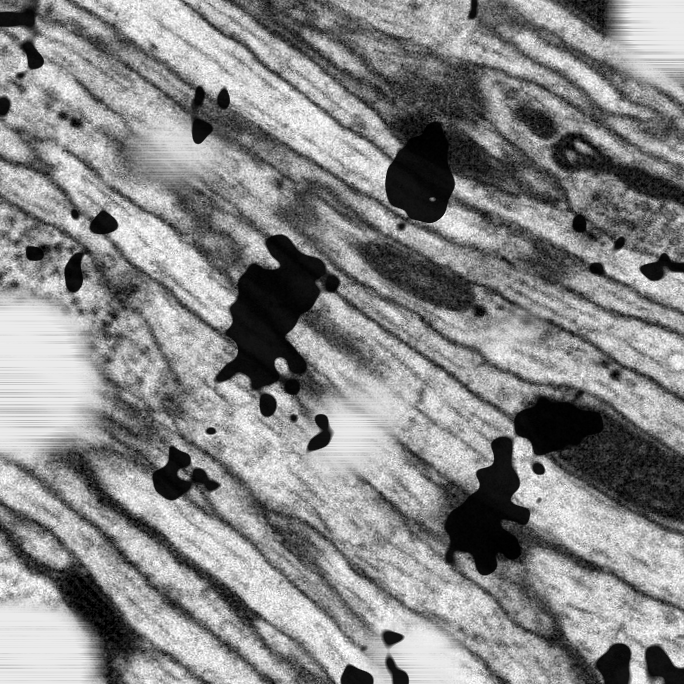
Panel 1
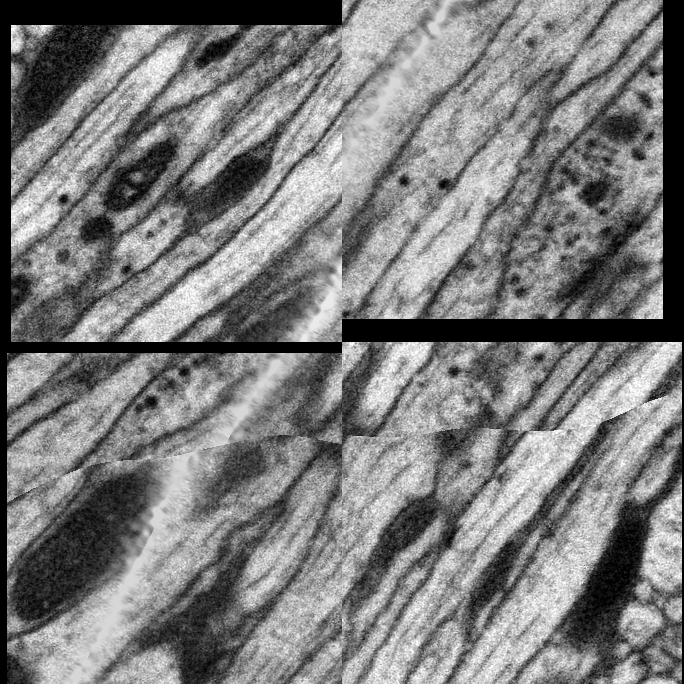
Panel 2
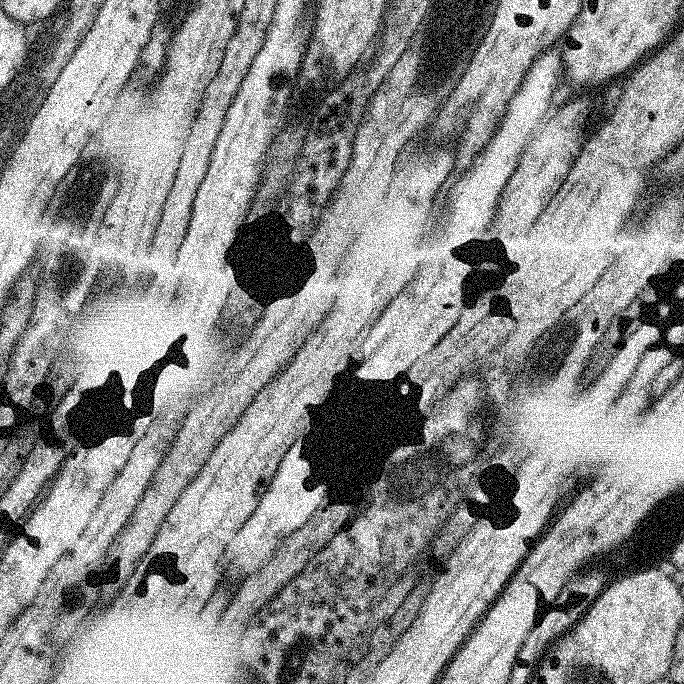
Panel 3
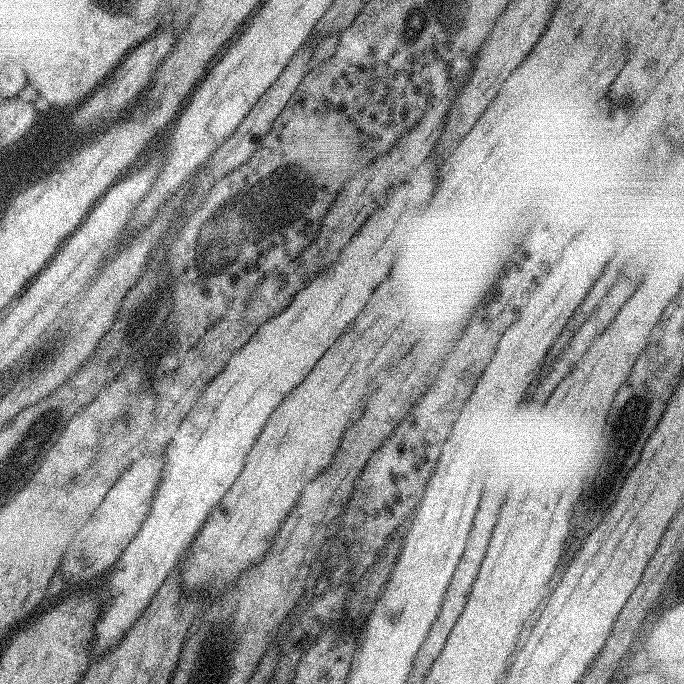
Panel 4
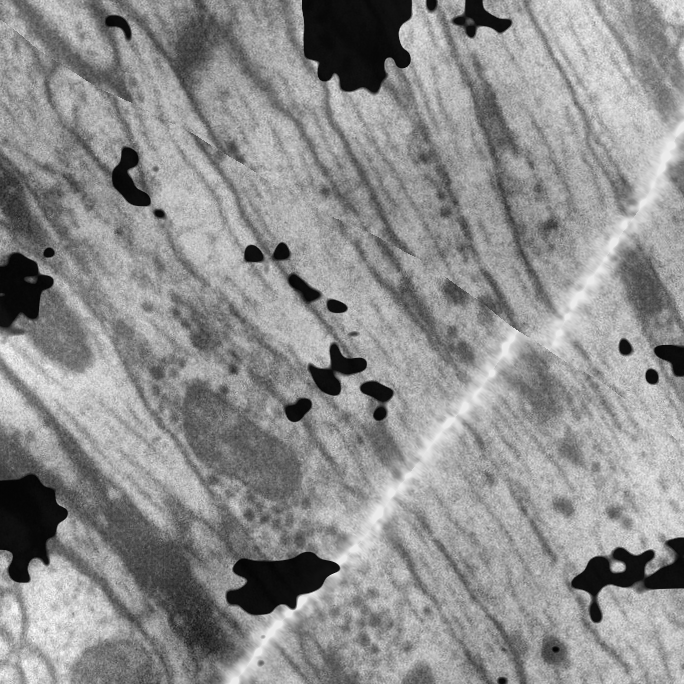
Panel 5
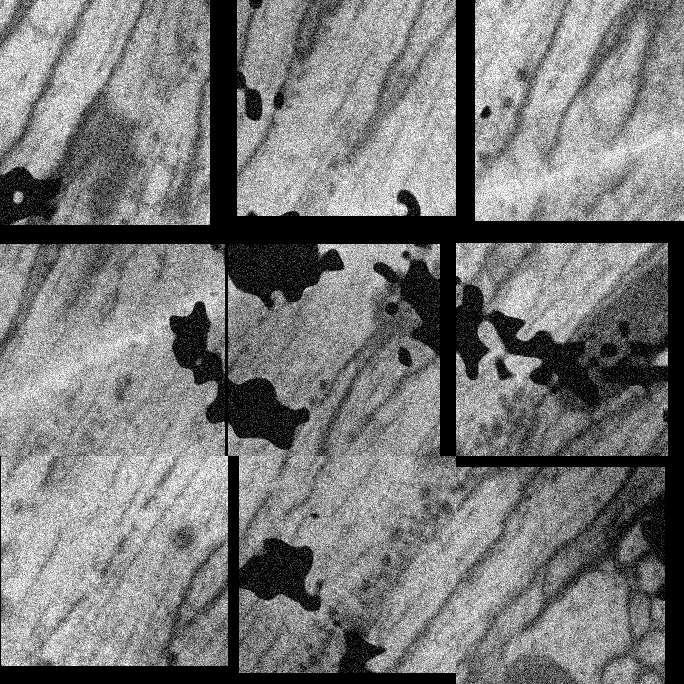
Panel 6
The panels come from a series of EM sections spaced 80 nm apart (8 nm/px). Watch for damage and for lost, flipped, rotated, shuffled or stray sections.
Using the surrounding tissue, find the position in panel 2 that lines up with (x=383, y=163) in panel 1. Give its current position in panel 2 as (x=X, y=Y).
(x=285, y=195)

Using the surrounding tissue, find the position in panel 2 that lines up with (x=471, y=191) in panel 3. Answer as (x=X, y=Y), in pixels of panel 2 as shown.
(x=235, y=534)

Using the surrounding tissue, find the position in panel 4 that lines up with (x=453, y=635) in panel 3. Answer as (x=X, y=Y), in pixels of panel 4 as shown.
(x=247, y=35)

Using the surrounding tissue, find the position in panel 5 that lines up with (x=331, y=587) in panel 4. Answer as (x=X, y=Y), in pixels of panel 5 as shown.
(x=355, y=99)

